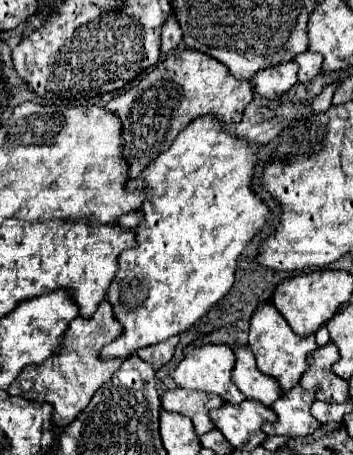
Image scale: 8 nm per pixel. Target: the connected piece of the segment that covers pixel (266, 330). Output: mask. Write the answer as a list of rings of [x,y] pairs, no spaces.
[[[264,304],[258,306],[258,310],[254,312],[252,320],[250,320],[250,348],[256,354],[256,364],[258,370],[266,376],[272,376],[278,380],[282,394],[286,394],[290,388],[294,388],[302,374],[308,368],[308,354],[312,354],[318,346],[314,342],[314,336],[306,336],[300,338],[298,334],[294,334],[294,330],[288,326],[288,322],[282,318],[282,314],[272,306],[272,304]]]

